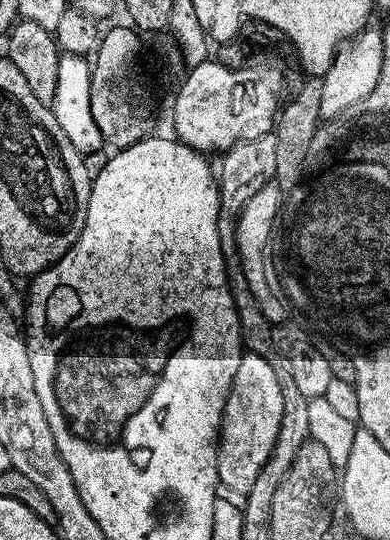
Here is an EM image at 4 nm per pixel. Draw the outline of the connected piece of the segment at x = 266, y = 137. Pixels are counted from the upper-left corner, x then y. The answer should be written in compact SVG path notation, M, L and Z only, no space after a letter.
M268 132L256 140L241 141L223 152L222 165L218 167L219 208L217 230L220 236L221 254L224 255L226 276L229 279L230 294L233 297L234 309L237 311L238 323L241 327L243 348L262 357L273 354L273 326L259 307L254 292L248 286L244 275L242 256L239 253L237 237L237 218L243 206L250 202L257 191L274 181L276 173L277 142L274 133Z

